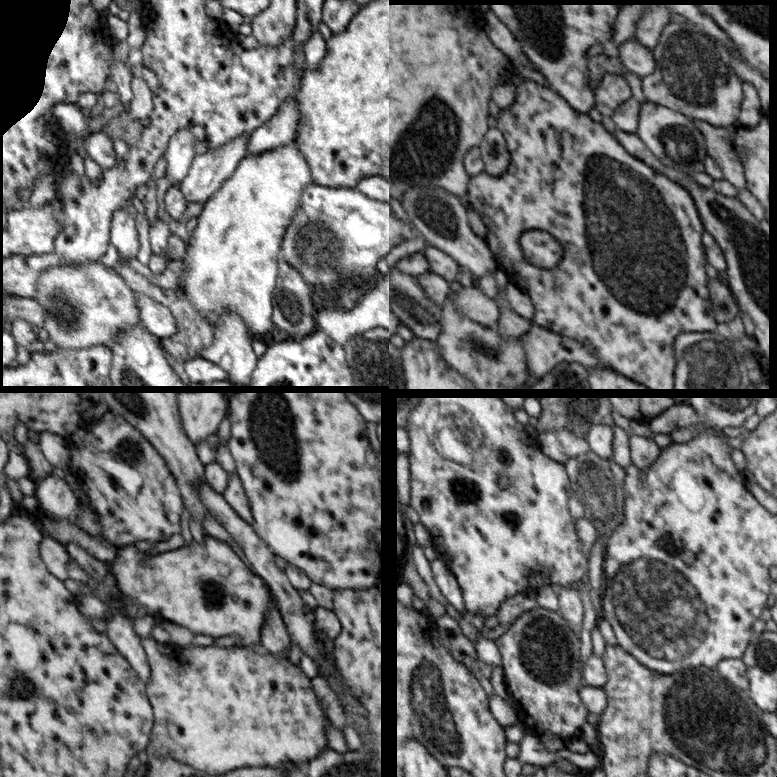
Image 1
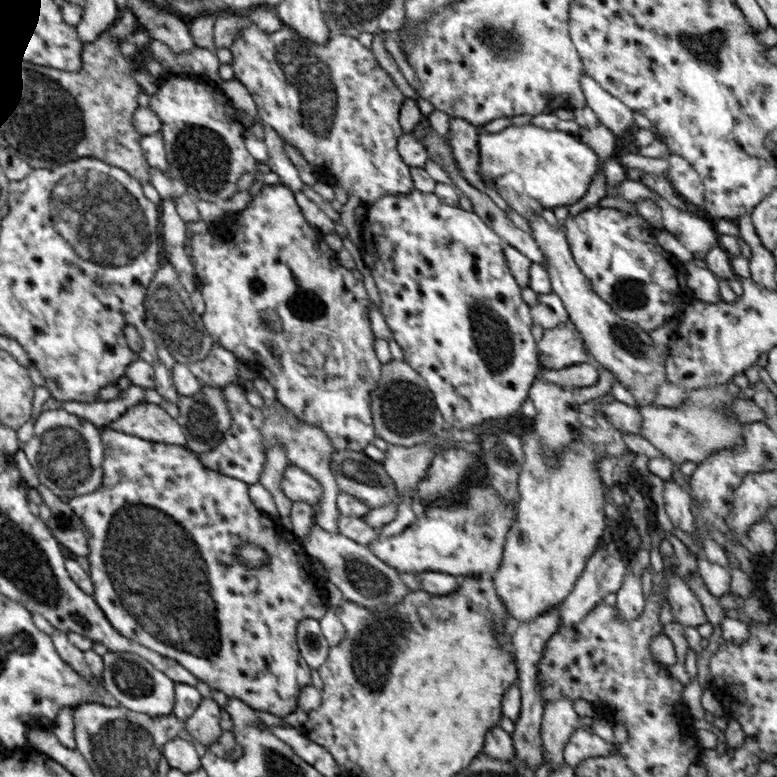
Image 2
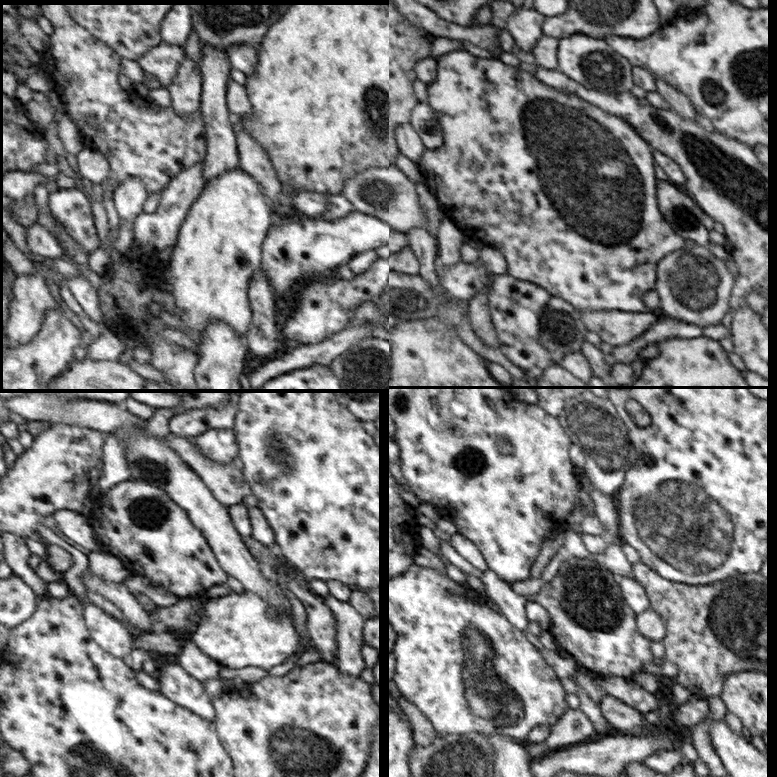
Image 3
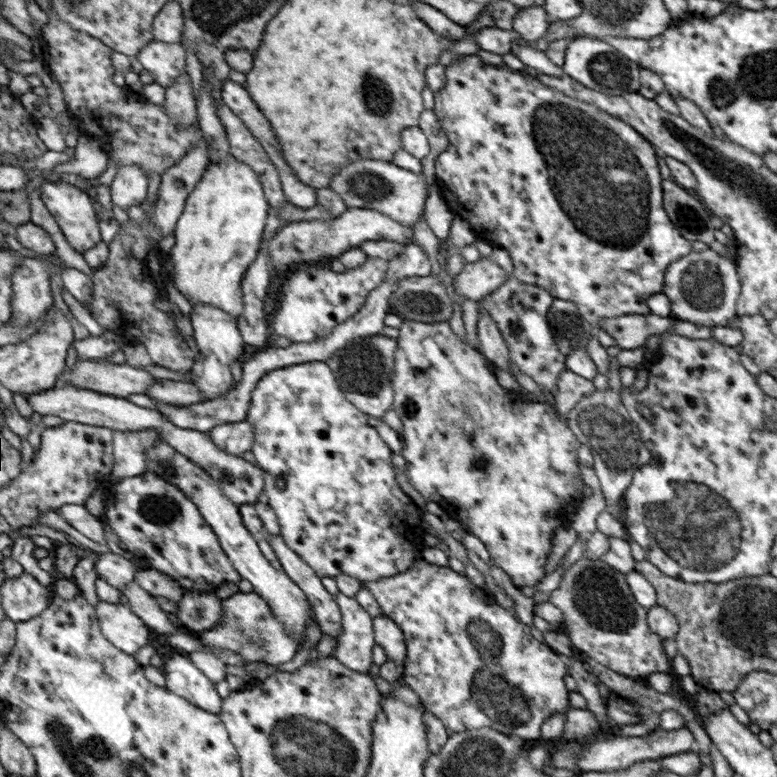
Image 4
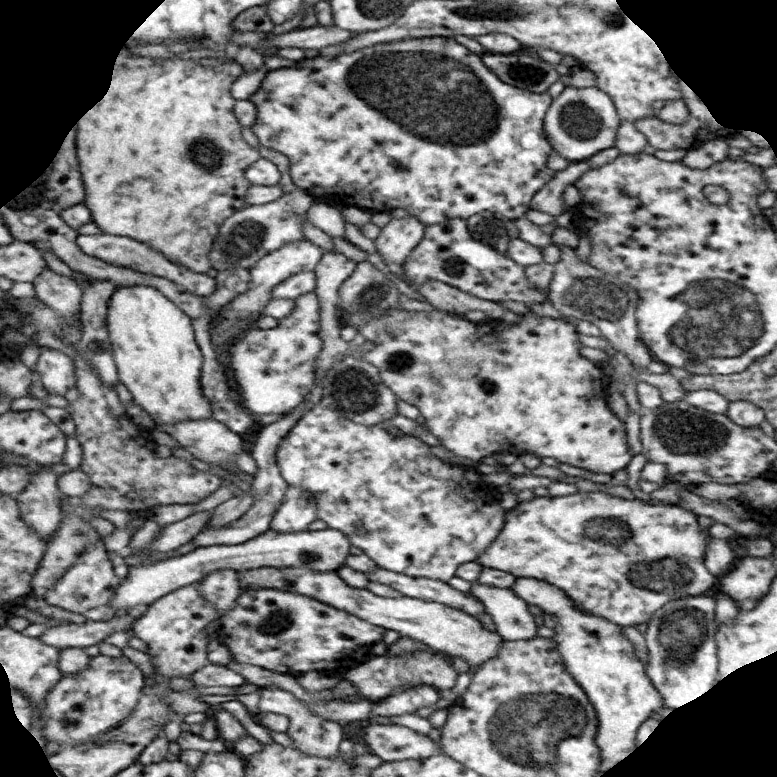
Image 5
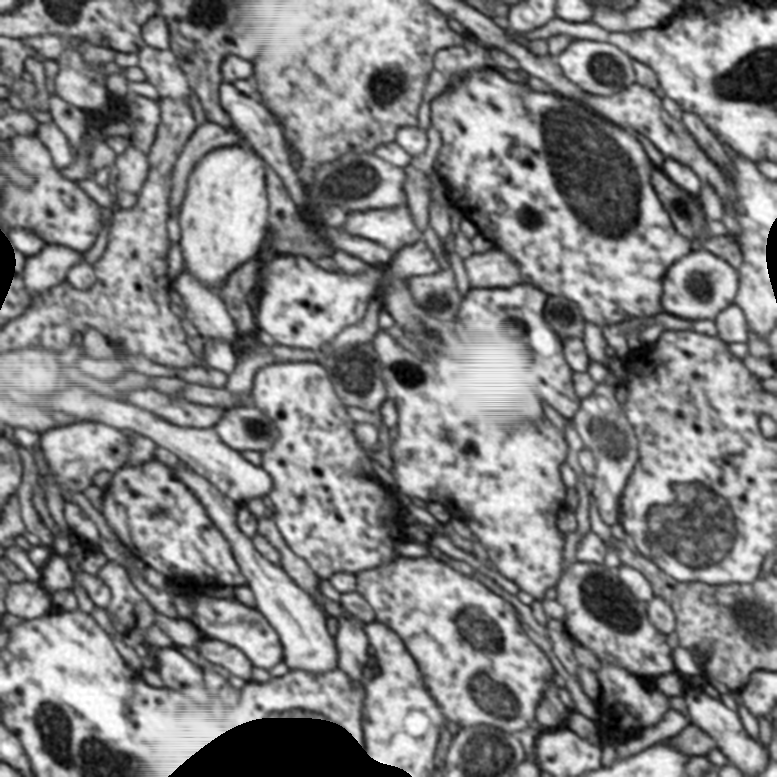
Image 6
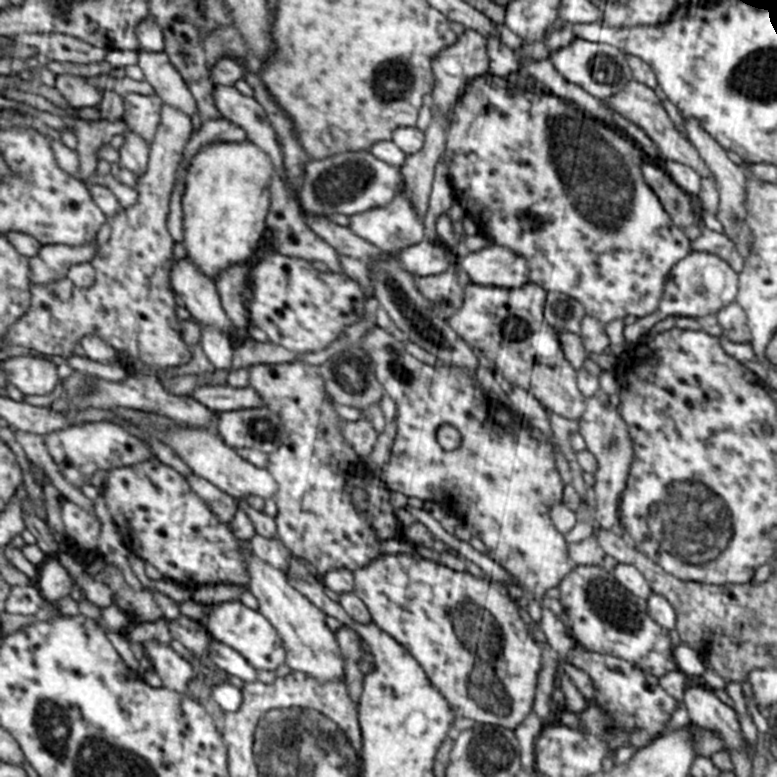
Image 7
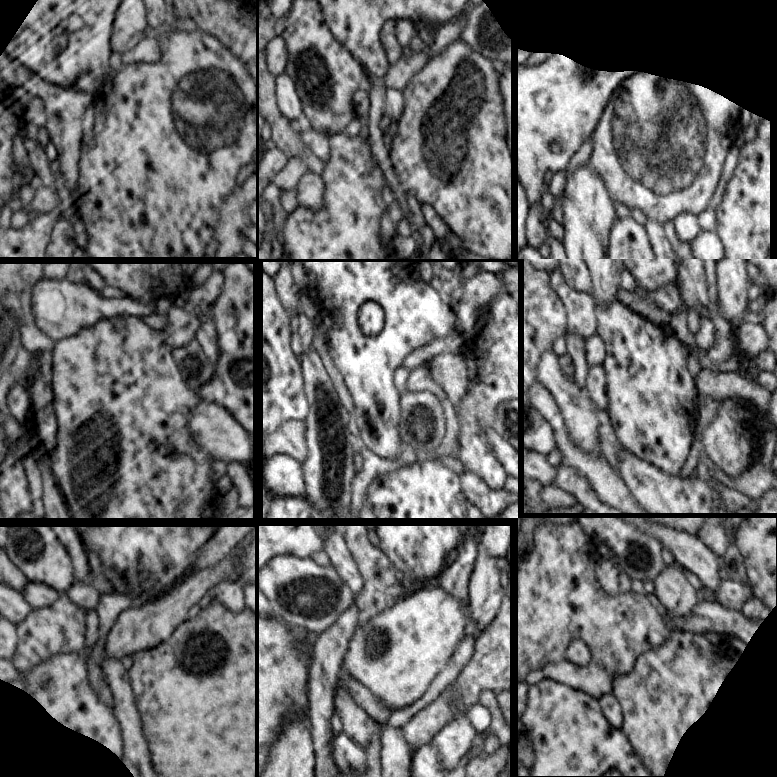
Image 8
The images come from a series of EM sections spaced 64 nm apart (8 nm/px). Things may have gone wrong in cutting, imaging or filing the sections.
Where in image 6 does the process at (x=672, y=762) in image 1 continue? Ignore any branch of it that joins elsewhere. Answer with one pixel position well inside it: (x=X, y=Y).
(x=767, y=690)

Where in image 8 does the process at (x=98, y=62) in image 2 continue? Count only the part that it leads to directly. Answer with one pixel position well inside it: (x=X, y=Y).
(x=243, y=18)

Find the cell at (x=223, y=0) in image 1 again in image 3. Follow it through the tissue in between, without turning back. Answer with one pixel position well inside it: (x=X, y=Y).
(x=165, y=63)

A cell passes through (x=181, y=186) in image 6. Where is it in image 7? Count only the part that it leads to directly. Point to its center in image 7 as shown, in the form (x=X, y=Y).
(x=223, y=130)

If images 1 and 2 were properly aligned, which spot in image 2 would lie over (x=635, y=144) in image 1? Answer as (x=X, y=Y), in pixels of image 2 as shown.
(x=172, y=672)

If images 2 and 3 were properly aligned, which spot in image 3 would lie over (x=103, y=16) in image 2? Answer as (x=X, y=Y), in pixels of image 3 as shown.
(x=702, y=728)

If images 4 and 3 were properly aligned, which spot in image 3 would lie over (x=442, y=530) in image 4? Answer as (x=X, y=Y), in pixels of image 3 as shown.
(x=432, y=530)

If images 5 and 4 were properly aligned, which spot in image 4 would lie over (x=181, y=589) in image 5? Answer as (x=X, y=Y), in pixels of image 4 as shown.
(x=102, y=428)

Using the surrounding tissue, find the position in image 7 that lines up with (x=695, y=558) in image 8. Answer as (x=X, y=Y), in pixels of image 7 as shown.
(x=37, y=417)

